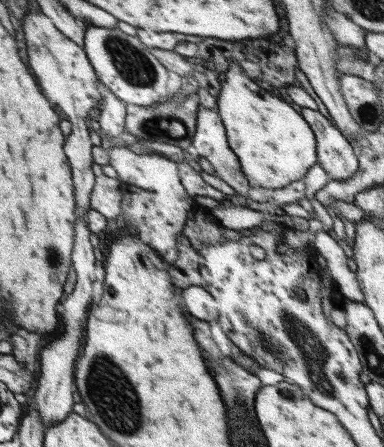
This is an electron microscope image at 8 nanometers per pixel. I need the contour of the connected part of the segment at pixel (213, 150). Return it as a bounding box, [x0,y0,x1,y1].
[193,108,253,195]

